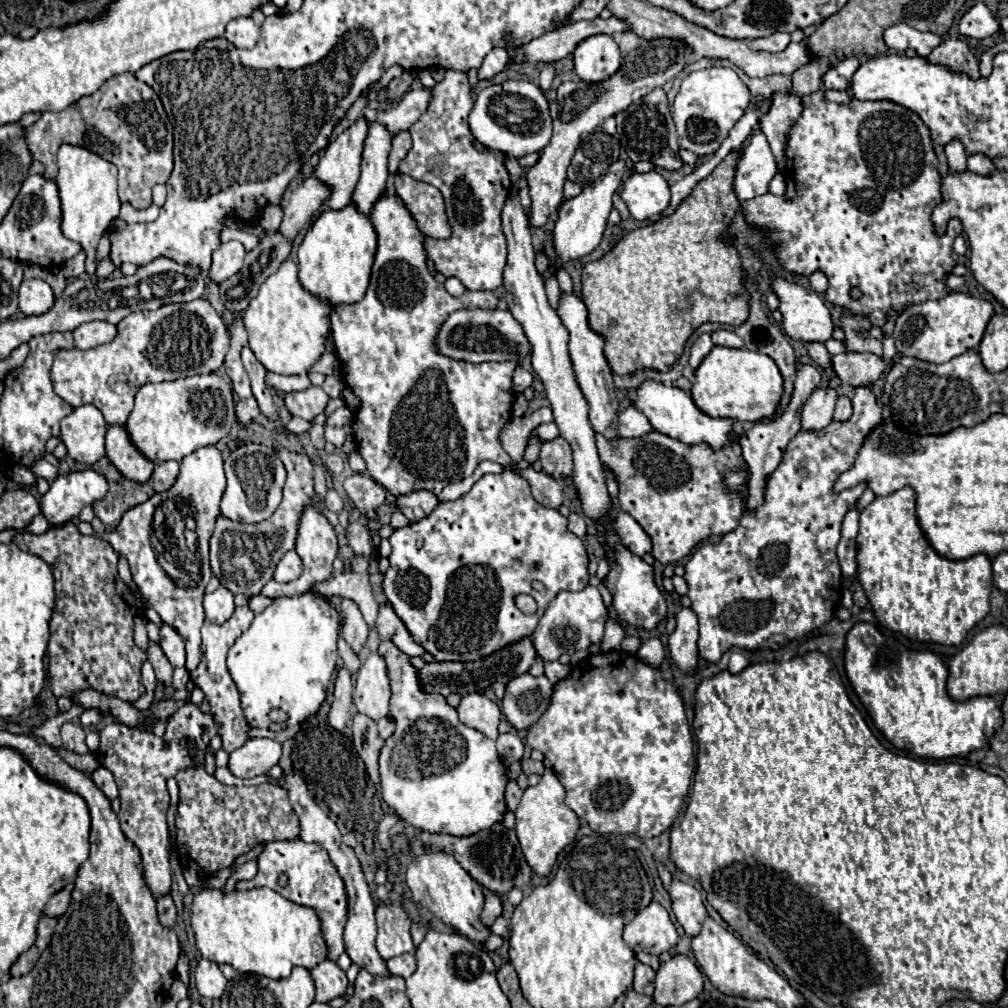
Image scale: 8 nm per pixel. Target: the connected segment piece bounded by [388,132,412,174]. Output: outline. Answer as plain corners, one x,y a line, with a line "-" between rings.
400,132
400,134
396,134
392,138
392,150
390,150
390,156
388,156
388,170
390,170
390,174
396,174
398,164
408,154
410,146
412,146
412,140
410,140
408,132

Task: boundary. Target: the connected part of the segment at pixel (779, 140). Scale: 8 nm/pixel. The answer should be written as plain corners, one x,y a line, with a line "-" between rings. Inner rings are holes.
774,92
770,98
770,108
766,116
760,120
762,132
766,132
766,138
770,142
770,148
776,158
776,166
784,170
786,166
786,156
784,156
784,142
788,136
790,126
794,120
798,120
802,112
802,102
796,94
792,92

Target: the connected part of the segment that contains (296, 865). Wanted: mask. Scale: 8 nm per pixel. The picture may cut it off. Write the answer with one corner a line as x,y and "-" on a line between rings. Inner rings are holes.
300,838
296,840
274,840
264,846
264,852
258,856
258,874
252,880
240,880
236,884
238,890
244,888
258,888
268,886
288,898
294,904
308,906
320,916
320,930
328,948
328,960
336,962
344,954
344,926
348,920
348,896
344,882
340,880
340,874
336,872
328,852
320,844
306,844
-
278,874
288,874
288,886
278,886

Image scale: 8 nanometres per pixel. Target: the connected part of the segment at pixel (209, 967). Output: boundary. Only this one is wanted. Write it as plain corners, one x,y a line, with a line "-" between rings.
202,958
198,962
198,968
196,968
194,976
196,976
196,988
198,988
198,992
202,996
206,996
206,998
220,998
224,994
228,980
220,972
218,964

